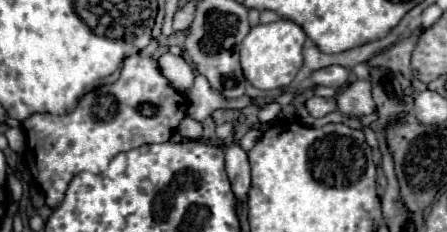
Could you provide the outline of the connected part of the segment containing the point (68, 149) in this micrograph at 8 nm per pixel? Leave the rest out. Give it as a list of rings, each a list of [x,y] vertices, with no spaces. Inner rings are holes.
[[[132,54],[114,84],[84,94],[78,106],[64,116],[34,114],[22,122],[26,132],[26,162],[46,192],[46,204],[56,208],[70,180],[80,172],[102,174],[118,152],[152,142],[168,142],[186,116],[188,98],[160,72],[154,56]]]

